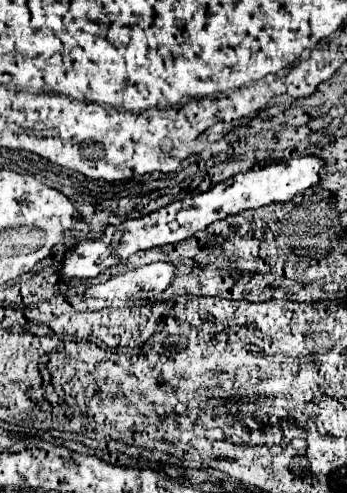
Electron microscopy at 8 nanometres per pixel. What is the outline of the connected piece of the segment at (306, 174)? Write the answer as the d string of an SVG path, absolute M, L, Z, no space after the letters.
M300 156L300 158L282 160L278 164L254 166L252 170L248 170L244 174L236 174L236 176L216 184L212 190L208 190L204 194L172 202L172 204L168 204L168 206L144 216L144 218L126 220L118 226L108 226L104 230L104 238L98 238L94 242L80 242L74 250L66 252L59 271L60 278L64 278L64 280L94 278L102 270L106 270L108 266L120 264L140 250L148 250L154 246L164 246L164 244L174 244L174 242L186 240L194 232L204 230L212 222L222 220L230 214L238 214L238 212L248 210L248 208L260 208L260 206L270 204L270 202L288 202L296 194L318 184L322 180L320 170L324 166L326 166L326 162L320 156Z

